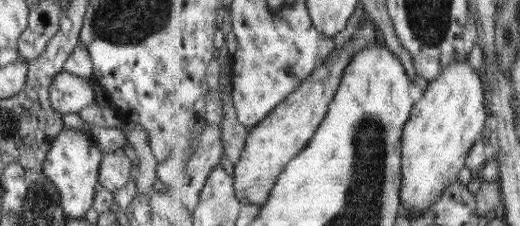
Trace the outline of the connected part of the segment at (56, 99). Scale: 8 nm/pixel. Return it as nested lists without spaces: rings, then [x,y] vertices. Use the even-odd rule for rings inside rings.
[[[65,69],[54,75],[49,93],[53,109],[61,115],[78,114],[89,103],[95,101],[95,92],[93,86],[89,84],[89,79],[79,77]]]

